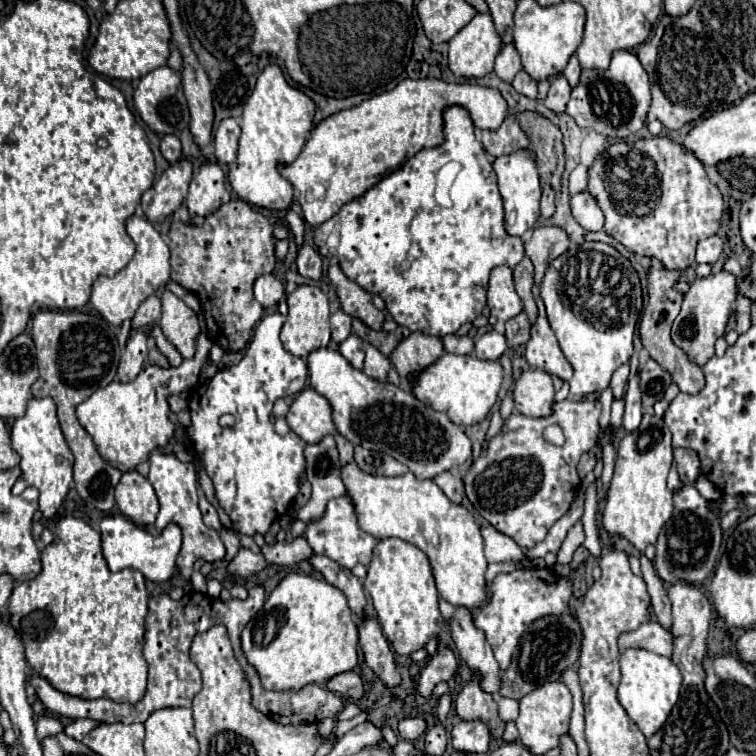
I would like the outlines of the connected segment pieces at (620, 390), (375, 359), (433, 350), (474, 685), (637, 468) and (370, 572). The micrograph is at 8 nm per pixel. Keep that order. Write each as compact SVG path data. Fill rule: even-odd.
M623 364L621 368L615 370L613 380L611 380L611 388L613 388L613 396L615 396L615 398L621 398L621 396L625 394L627 376L629 376L629 364Z
M371 344L367 346L365 350L365 366L363 366L363 372L379 382L387 382L387 372L391 368L391 362L385 354L377 352L377 348L373 348Z
M413 332L411 336L403 338L391 352L391 362L399 376L405 380L411 374L433 364L441 354L443 354L441 338Z
M475 672L471 680L461 688L455 698L455 710L461 720L485 720L491 728L493 738L501 738L505 722L499 718L497 700L493 694L481 688L481 676Z
M643 414L641 426L625 434L619 442L615 474L607 490L607 504L601 516L603 528L609 534L627 538L639 552L655 544L663 524L673 512L673 492L667 488L667 474L673 464L673 446L669 428L653 414Z
M401 538L379 540L377 548L373 548L373 560L369 562L363 586L371 594L383 634L397 654L411 654L413 650L423 648L429 638L439 634L443 626L443 618L437 606L439 594L429 560L417 546Z

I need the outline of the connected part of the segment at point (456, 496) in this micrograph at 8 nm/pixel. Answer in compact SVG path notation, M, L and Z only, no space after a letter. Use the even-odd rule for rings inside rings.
M453 470L443 472L443 474L435 476L433 482L445 492L445 496L447 496L451 502L455 502L455 504L461 502L465 490L463 490L463 480L461 480L461 476L459 476L457 472L453 472Z

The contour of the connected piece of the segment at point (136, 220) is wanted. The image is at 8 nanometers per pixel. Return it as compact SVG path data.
M131 216L125 222L127 226L127 234L133 238L133 242L137 244L137 252L131 258L131 262L119 270L113 278L109 276L99 276L93 284L93 292L91 292L91 304L93 308L103 314L103 318L113 324L113 326L121 326L123 320L133 318L133 314L137 312L137 308L149 298L153 296L167 280L171 274L171 264L169 264L169 246L165 244L165 240L161 238L161 234L153 228L153 224L145 218L145 216Z

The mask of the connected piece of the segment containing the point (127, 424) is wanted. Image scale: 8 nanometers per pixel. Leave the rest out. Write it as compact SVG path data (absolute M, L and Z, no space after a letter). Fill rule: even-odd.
M203 330L197 340L197 350L193 358L187 358L177 368L161 368L161 366L145 366L133 382L111 382L105 388L93 392L85 402L77 406L77 418L81 426L93 438L99 454L111 462L121 472L133 470L139 462L145 462L149 452L159 446L165 446L173 436L175 424L171 422L169 396L181 394L197 384L197 376L205 364L207 352L211 348L211 340Z

